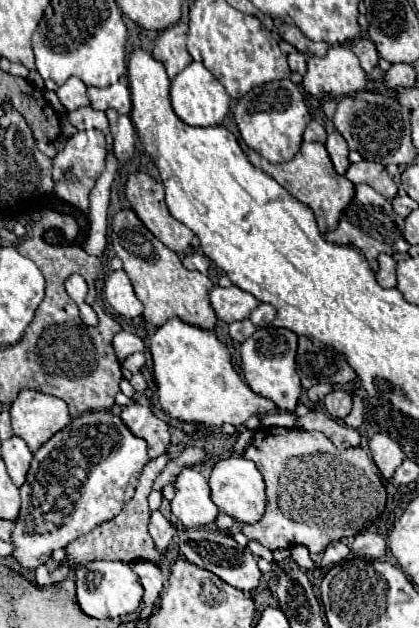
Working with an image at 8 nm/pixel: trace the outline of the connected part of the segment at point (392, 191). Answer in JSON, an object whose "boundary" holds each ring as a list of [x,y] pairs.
{"boundary":[[[361,160],[359,164],[351,164],[349,170],[345,172],[345,178],[351,180],[353,184],[367,184],[367,186],[371,186],[373,190],[377,190],[379,194],[383,194],[389,200],[395,198],[395,194],[397,194],[395,182],[389,178],[385,168],[375,164],[375,162]]]}

